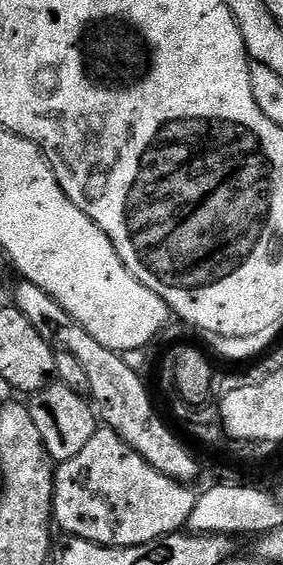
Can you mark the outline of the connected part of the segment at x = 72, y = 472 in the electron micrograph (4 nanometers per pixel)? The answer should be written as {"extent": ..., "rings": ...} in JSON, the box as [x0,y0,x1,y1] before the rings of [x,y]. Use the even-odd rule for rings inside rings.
{"extent":[52,428,198,546],"rings":[[[98,428],[78,456],[57,465],[52,513],[55,525],[73,538],[103,546],[141,546],[187,527],[198,497],[192,489],[146,464],[113,430]]]}

